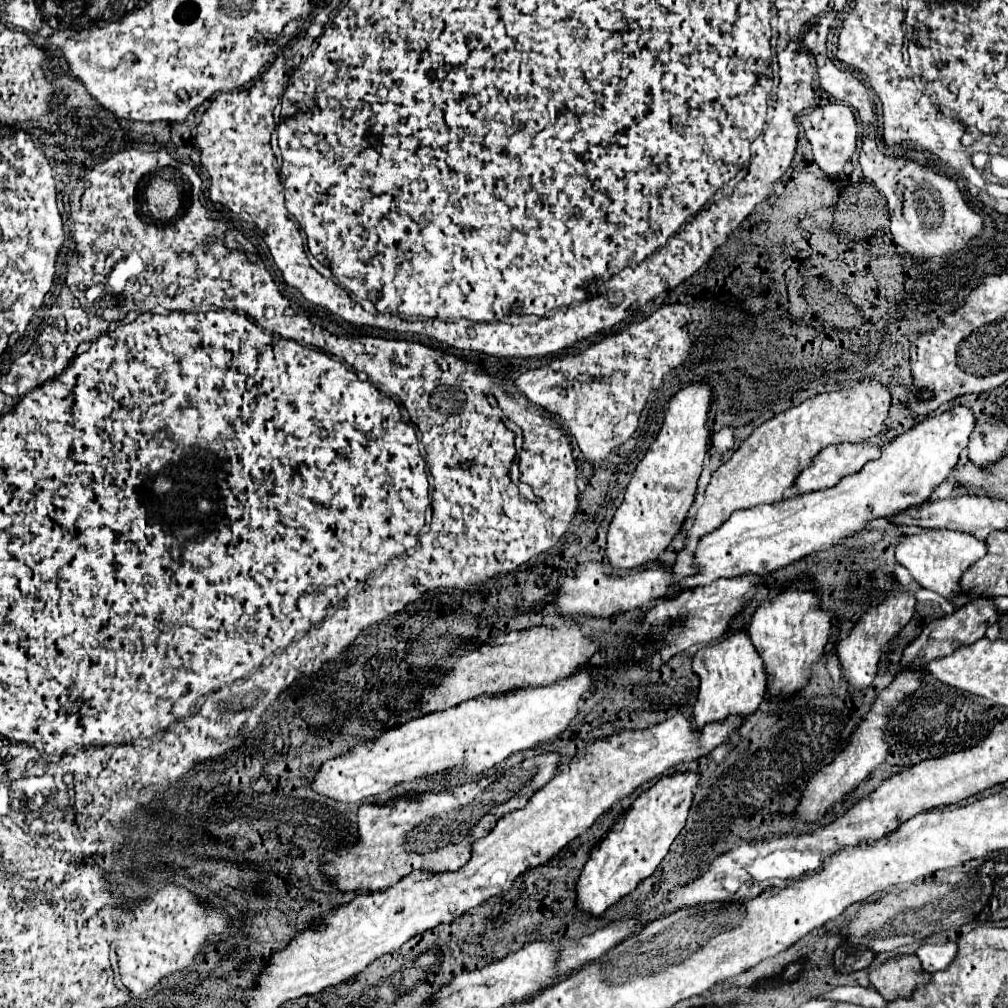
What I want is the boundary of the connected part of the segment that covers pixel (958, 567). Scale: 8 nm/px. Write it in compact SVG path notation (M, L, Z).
M922 530L912 536L904 536L896 546L896 560L910 572L910 576L932 592L938 592L946 598L966 596L966 590L960 586L962 574L980 558L986 556L986 542L974 538L966 532L954 530Z

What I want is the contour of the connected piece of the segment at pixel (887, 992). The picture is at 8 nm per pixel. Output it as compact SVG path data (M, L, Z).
M904 954L886 960L882 966L870 972L872 986L886 1000L910 998L918 986L926 986L930 982L930 974L922 968L916 954Z

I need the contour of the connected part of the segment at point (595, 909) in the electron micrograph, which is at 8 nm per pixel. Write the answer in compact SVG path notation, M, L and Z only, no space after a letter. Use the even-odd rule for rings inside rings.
M672 774L660 778L652 788L644 790L624 814L624 822L620 830L610 830L606 838L592 848L590 860L582 868L582 874L576 884L576 908L600 918L610 906L618 904L624 896L628 896L636 886L654 874L658 864L668 854L670 844L680 834L686 824L686 816L692 804L694 788L698 782L698 774Z

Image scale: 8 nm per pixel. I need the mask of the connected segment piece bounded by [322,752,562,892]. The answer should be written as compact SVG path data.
M544 752L532 758L526 758L516 768L512 766L506 772L496 772L458 786L448 786L446 790L440 790L440 792L426 792L420 798L404 798L400 794L388 804L364 804L358 812L358 844L336 854L322 852L322 860L326 860L324 872L344 892L356 892L356 890L374 892L374 890L384 890L392 886L392 882L398 882L400 878L408 876L414 870L422 870L422 872L458 870L470 860L472 844L478 838L486 836L502 814L508 814L514 808L526 806L532 794L544 788L560 772L560 762L562 762L562 754Z

